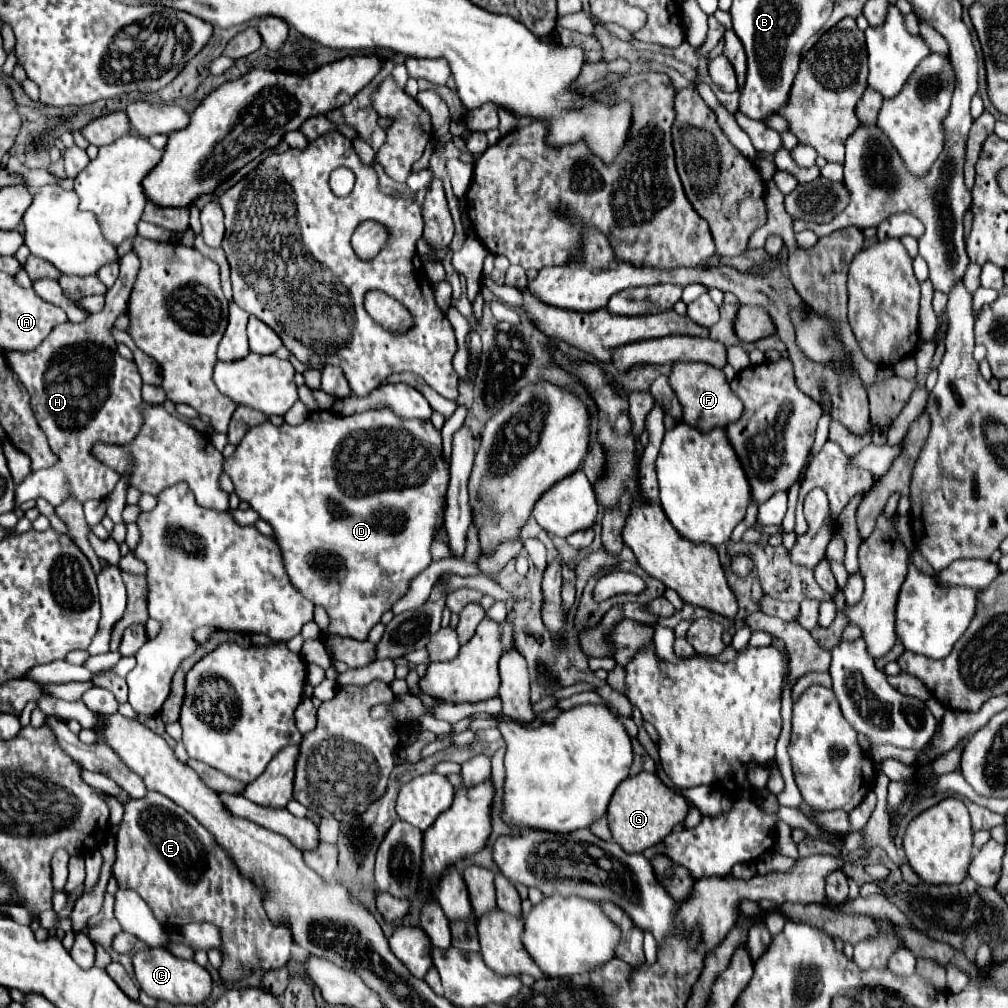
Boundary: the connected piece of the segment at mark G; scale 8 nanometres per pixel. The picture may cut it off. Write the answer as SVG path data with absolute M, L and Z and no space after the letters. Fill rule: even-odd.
M639 773L635 777L627 777L611 797L607 821L613 833L613 839L623 847L627 853L641 853L643 849L661 843L675 825L683 823L687 817L689 805L687 801L671 791L655 773Z

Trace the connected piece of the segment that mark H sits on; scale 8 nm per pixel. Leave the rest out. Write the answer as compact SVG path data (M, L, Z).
M127 253L119 261L119 277L115 285L105 293L105 309L101 313L91 315L83 323L65 321L57 325L47 339L29 353L5 353L9 367L31 393L35 417L49 437L51 449L59 457L55 467L33 471L21 485L17 485L15 507L37 497L45 497L55 507L69 493L83 503L89 499L105 499L117 485L119 475L99 463L91 455L91 447L95 441L117 445L129 443L141 427L141 373L133 361L123 359L117 353L115 339L109 333L111 319L117 319L127 311L137 271L137 255Z

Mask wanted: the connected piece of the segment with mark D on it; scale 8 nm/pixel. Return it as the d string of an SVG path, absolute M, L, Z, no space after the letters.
M387 409L349 417L313 411L295 427L287 423L275 427L265 421L247 431L223 469L233 479L239 499L247 501L273 527L275 539L283 547L291 583L329 613L331 627L327 633L367 639L371 627L407 591L409 581L431 563L429 545L443 523L449 467L441 457L441 433L429 421L401 419Z

